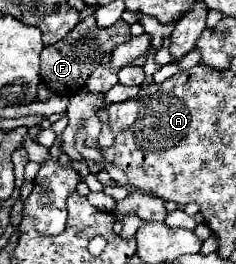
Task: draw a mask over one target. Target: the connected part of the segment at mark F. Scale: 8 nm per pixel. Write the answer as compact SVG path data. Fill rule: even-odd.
M86 16L84 20L78 22L78 26L74 26L76 30L70 30L70 34L66 38L62 38L60 42L46 46L42 50L40 56L40 76L42 82L54 92L54 94L62 94L62 96L72 96L76 92L80 92L80 88L84 88L88 76L100 66L106 64L114 52L114 48L126 40L130 40L130 24L126 24L124 20L116 22L110 28L100 28L94 20L94 16Z

